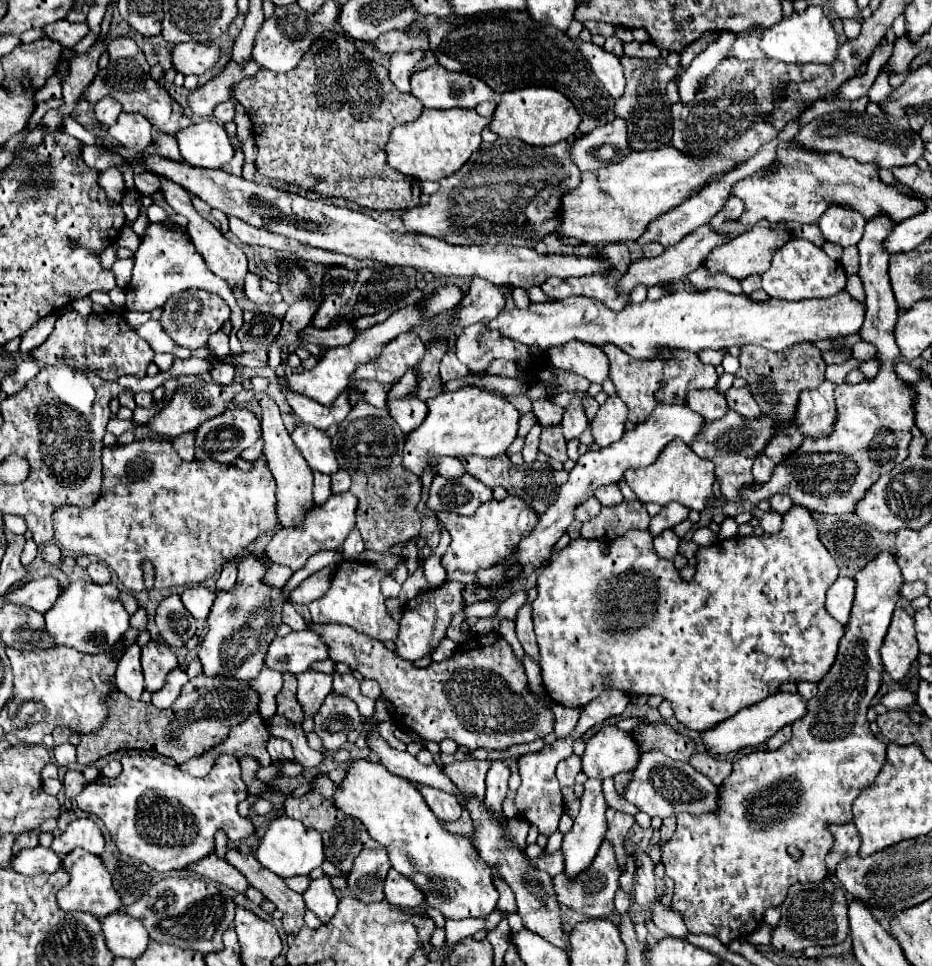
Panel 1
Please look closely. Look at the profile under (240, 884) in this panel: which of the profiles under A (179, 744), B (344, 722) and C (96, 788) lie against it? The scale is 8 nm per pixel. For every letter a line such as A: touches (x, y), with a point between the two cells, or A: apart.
A: apart
B: apart
C: touches (198, 859)

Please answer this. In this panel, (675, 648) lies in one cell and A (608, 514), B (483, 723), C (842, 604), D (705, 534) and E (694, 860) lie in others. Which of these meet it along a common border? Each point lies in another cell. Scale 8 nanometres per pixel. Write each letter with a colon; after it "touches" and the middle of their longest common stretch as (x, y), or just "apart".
A: touches (614, 538)
B: touches (548, 697)
C: touches (825, 606)
D: touches (709, 544)
E: touches (835, 656)

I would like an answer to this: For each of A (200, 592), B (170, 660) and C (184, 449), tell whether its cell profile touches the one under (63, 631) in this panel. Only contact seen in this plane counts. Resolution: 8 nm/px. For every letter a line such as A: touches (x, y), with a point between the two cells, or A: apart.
A: apart
B: apart
C: apart

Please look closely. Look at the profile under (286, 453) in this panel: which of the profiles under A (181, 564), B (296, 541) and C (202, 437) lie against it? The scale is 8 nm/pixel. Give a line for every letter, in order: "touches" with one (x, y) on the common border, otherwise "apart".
A: touches (275, 483)
B: touches (301, 522)
C: touches (261, 428)

